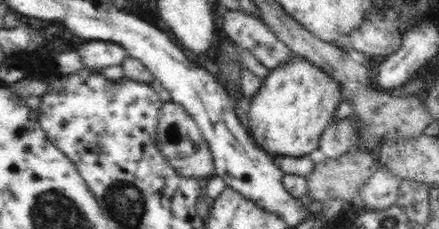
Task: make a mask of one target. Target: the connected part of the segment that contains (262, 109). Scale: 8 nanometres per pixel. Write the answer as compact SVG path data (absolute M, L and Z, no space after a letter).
M293 55L285 66L270 70L261 88L248 100L249 129L256 145L270 157L308 156L319 148L323 131L333 122L341 100L342 87L310 60Z

